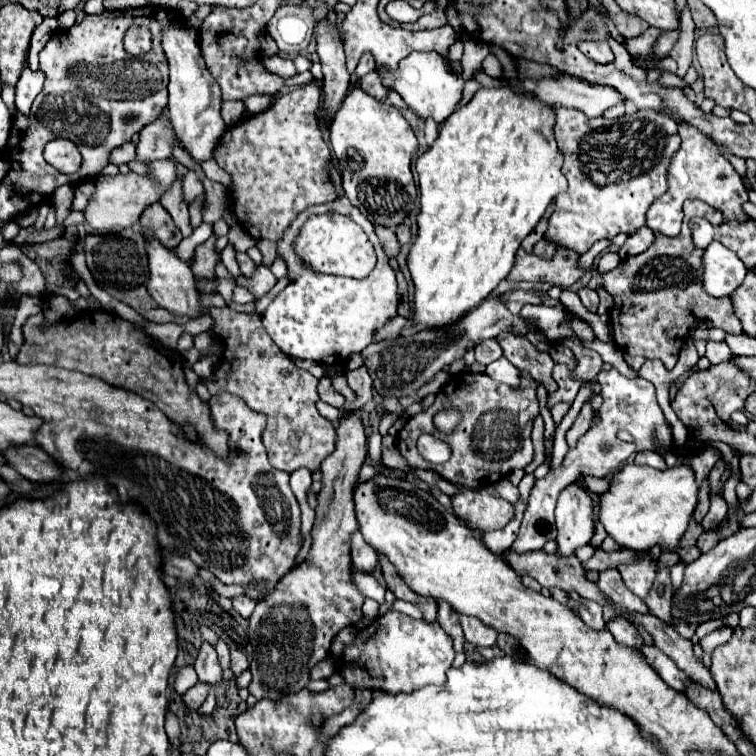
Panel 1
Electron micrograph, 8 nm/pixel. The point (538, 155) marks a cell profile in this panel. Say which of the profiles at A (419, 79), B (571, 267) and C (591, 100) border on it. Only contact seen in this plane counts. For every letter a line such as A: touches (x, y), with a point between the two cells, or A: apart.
A: touches (448, 115)
B: touches (514, 262)
C: touches (539, 100)

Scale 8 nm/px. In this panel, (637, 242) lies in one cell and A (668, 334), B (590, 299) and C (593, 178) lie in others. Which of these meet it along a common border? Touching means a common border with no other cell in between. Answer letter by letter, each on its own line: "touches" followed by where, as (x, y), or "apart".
A: touches (642, 251)
B: apart
C: touches (636, 229)

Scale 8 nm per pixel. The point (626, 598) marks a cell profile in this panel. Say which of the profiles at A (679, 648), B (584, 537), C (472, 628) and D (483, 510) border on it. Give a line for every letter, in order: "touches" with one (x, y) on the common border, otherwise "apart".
A: touches (637, 613)
B: apart
C: apart
D: apart

